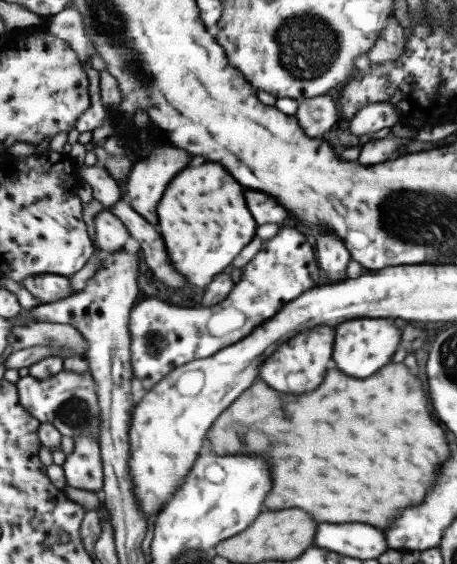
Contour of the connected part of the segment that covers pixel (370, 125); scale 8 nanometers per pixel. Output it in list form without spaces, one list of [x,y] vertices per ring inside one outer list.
[[[389,102],[374,103],[363,108],[351,121],[348,129],[354,135],[374,134],[401,122],[397,106]]]

